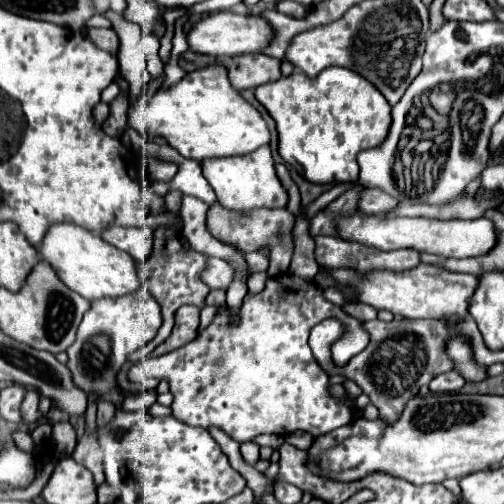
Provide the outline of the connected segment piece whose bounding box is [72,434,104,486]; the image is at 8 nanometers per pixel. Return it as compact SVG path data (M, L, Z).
M96 434L84 436L84 438L76 444L76 448L74 448L74 452L72 452L72 458L74 458L78 464L86 466L86 468L94 474L94 482L96 482L98 486L104 482L102 450L100 450L100 446L98 446L98 442L96 442Z

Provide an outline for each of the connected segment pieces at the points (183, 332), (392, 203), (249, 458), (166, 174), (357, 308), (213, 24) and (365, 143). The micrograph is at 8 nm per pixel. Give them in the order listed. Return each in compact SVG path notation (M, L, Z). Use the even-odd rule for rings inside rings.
M182 306L176 312L176 324L174 324L170 338L166 342L162 342L154 350L152 356L162 356L162 354L172 352L172 350L188 344L190 340L194 340L198 334L198 324L200 324L200 310L196 306Z
M366 188L360 196L358 202L358 210L364 214L376 214L376 216L384 216L388 212L392 212L400 202L392 196L388 196L386 192L380 192L380 188Z
M244 442L244 444L240 444L240 452L242 452L242 456L244 456L244 460L246 460L248 464L254 464L254 462L260 460L258 450L260 450L260 448L258 448L256 444L252 444L252 442Z
M150 160L150 178L152 180L170 180L178 172L178 164L172 162L160 162L160 160Z
M345 304L344 306L342 306L342 309L347 314L350 314L350 316L363 322L369 317L376 319L378 313L375 308L372 308L372 306L365 304Z
M232 12L208 14L202 20L198 20L186 34L188 48L192 52L202 54L202 56L214 56L214 58L258 52L260 48L270 44L270 38L272 38L272 28L268 26L268 22L264 18L260 18L260 16L232 16Z
M326 68L316 78L308 78L302 72L282 76L276 82L258 86L256 100L276 122L282 160L314 184L356 182L358 152L384 142L392 124L392 108L384 96L362 76L348 72L348 68Z

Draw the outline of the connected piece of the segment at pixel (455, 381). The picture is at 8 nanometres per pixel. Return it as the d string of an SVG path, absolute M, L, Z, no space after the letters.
M454 370L436 376L428 384L430 392L460 392L462 386L464 386L464 378L458 372L454 372Z

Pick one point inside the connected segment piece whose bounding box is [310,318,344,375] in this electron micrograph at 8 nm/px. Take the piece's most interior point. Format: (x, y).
(322, 337)

